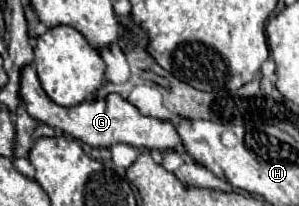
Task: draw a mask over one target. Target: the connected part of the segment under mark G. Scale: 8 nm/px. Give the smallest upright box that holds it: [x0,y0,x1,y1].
[19,66,183,154]

